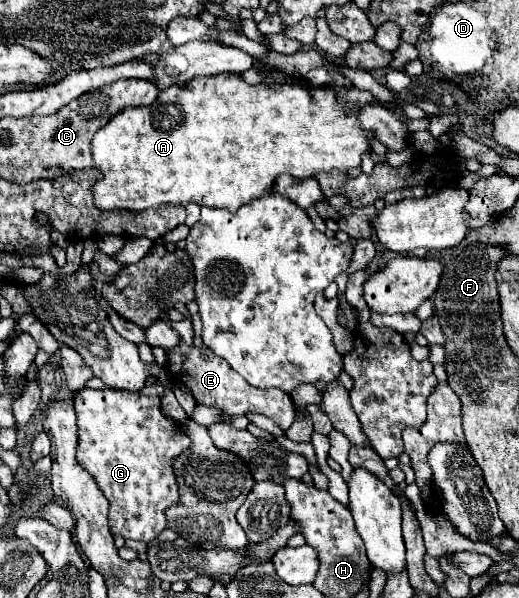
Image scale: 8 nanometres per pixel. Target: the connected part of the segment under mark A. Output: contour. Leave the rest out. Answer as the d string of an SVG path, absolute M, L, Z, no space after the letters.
M219 74L219 76L205 76L205 78L193 78L191 82L185 84L185 88L171 86L159 94L159 98L151 106L137 106L137 108L127 108L119 114L115 114L103 128L99 128L91 140L91 156L93 156L93 166L101 172L101 178L91 186L93 192L93 204L99 210L131 210L131 212L141 212L145 208L157 208L161 204L173 204L173 206L185 206L189 202L195 202L199 206L217 206L217 208L227 208L227 210L237 210L239 206L251 202L253 198L259 198L263 194L271 192L271 186L277 176L289 174L295 178L309 178L315 172L329 172L329 170L349 170L353 166L361 164L363 154L371 150L369 138L371 134L365 134L363 128L359 126L357 120L359 108L353 108L349 116L345 116L343 108L337 104L337 98L331 90L325 88L309 88L309 86L269 86L269 84L259 84L259 86L249 86L235 74Z

